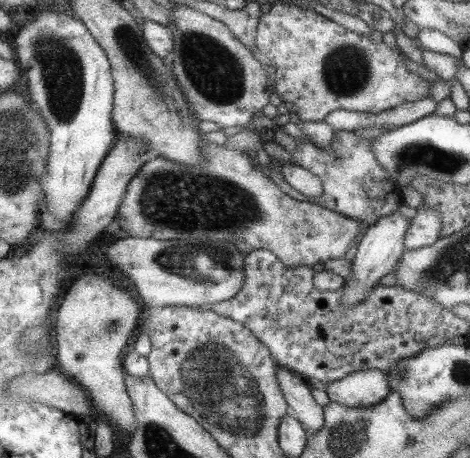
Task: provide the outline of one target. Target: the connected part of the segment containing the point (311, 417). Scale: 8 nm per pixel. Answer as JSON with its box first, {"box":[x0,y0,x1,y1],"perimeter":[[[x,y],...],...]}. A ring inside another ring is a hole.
{"box":[277,366,325,435],"perimeter":[[[284,366],[277,367],[277,380],[290,412],[295,414],[309,435],[317,433],[325,423],[324,407],[315,402],[311,382]]]}

